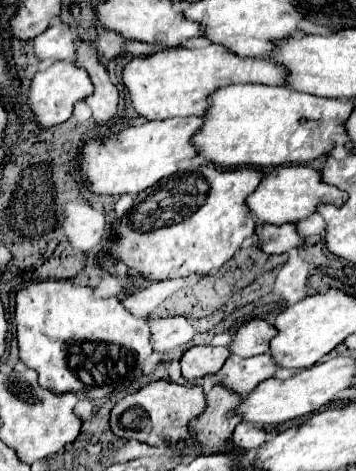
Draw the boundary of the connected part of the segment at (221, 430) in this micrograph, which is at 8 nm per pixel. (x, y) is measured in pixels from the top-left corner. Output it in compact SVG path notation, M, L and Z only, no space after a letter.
M212 386L212 390L206 394L206 412L202 418L192 422L194 440L202 442L202 446L210 450L224 452L222 442L226 442L232 430L242 422L242 418L236 414L236 408L242 404L242 400L244 396L236 394L228 386Z

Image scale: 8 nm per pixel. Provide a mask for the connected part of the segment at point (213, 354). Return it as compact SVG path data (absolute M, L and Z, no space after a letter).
M192 346L188 348L182 358L180 358L180 368L184 380L200 380L208 374L216 374L222 364L228 358L226 348L216 348L216 346Z

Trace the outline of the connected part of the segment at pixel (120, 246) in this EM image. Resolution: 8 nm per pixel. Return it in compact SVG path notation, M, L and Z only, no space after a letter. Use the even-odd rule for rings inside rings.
M204 164L196 170L176 172L170 178L162 178L138 194L130 210L134 222L128 222L128 214L122 218L120 238L110 246L110 254L124 260L130 268L136 268L148 280L218 270L238 252L242 240L256 230L256 220L246 206L246 198L258 188L262 178L264 176L254 168L242 166L224 170L214 164ZM168 220L180 222L168 224ZM152 224L166 226L152 230Z

